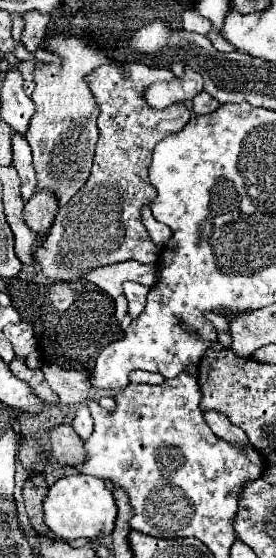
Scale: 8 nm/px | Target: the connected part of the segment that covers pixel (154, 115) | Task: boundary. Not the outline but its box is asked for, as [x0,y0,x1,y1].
[33,63,191,281]

